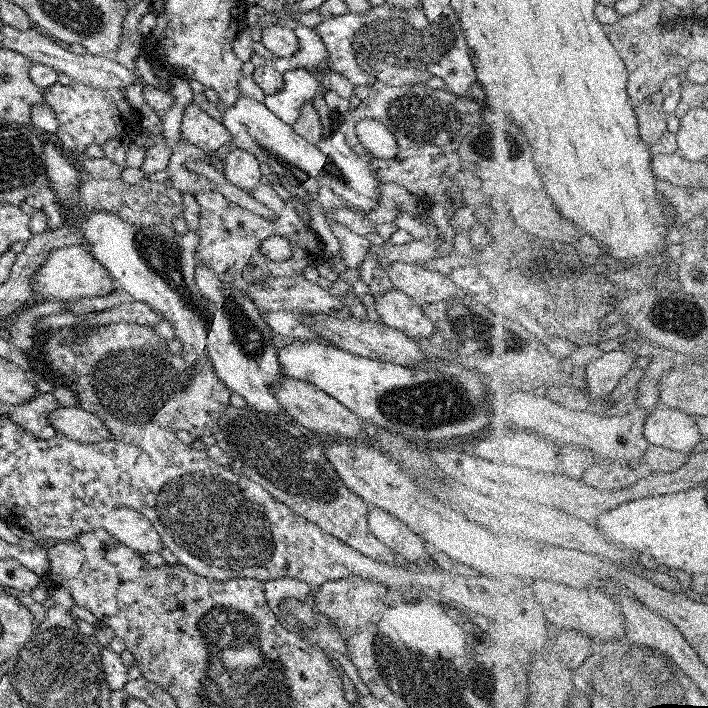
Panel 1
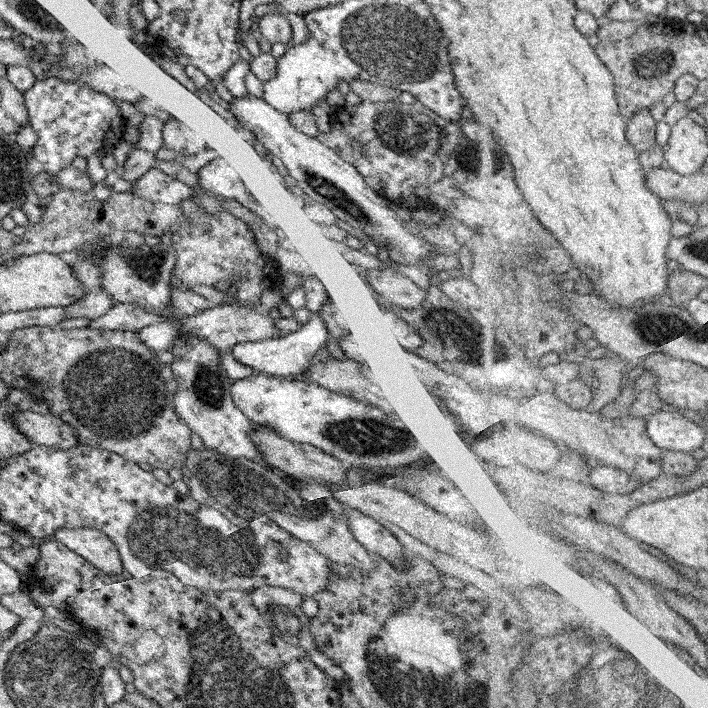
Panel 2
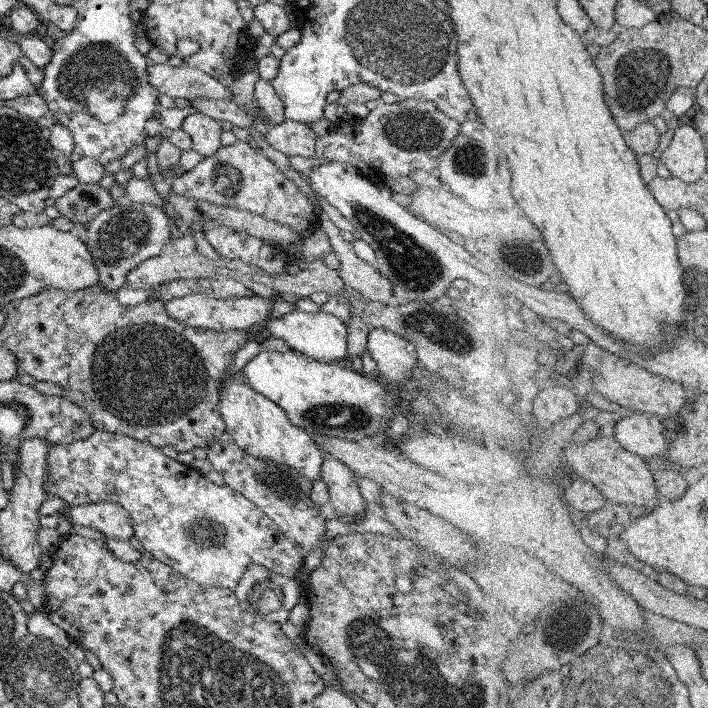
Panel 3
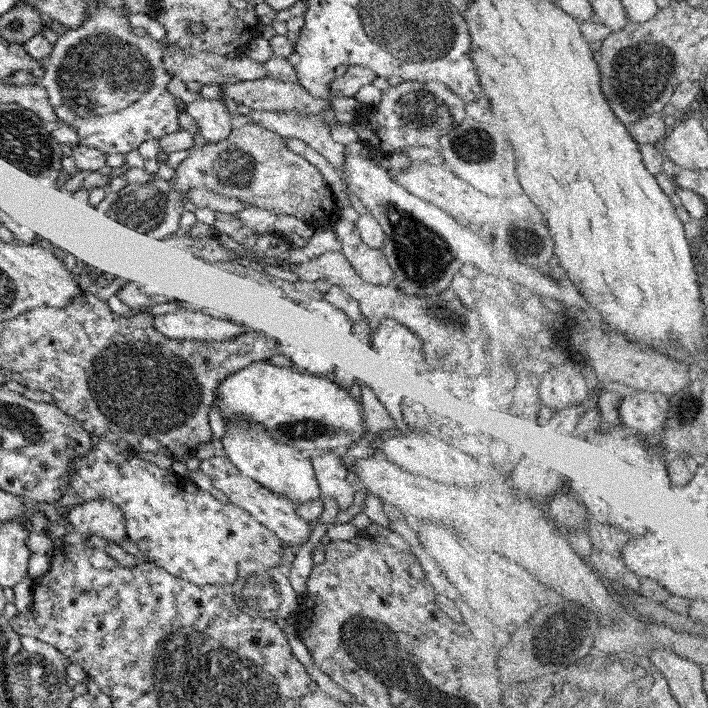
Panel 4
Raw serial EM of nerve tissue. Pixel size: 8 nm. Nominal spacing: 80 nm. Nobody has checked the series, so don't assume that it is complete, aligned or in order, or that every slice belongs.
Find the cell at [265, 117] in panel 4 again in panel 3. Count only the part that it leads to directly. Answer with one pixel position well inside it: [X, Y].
[292, 138]

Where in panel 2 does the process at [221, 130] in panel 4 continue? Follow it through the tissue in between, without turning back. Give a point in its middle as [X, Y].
[178, 136]

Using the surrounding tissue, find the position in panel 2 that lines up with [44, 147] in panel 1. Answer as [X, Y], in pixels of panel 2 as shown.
[25, 154]

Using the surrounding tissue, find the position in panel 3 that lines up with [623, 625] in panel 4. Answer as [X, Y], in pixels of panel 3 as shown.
[630, 612]

